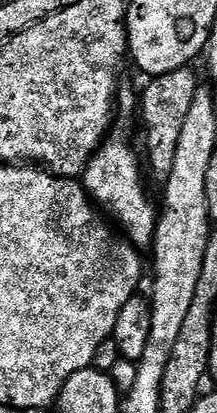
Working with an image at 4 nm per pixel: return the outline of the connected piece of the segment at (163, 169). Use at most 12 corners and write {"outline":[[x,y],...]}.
{"outline":[[193,69],[151,77],[140,94],[148,174],[165,184],[188,108]]}

